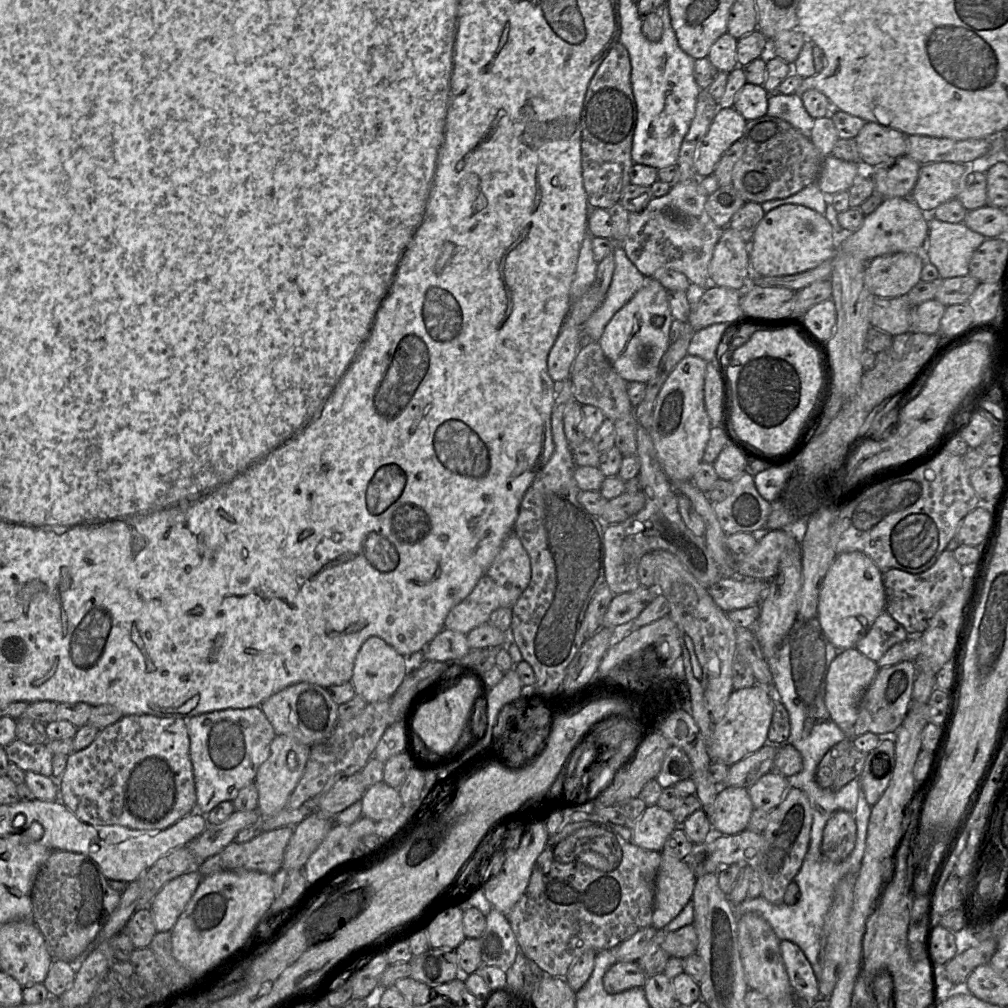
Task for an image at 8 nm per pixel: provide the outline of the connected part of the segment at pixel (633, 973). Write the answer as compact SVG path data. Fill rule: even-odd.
M637 961L616 962L603 976L604 990L609 994L616 994L624 990L643 987L646 974Z

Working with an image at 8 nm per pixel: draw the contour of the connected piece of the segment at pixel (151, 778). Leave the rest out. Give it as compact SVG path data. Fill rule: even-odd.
M128 715L101 729L88 747L67 756L65 770L59 779L59 800L87 824L120 825L148 831L162 831L196 811L197 795L186 719Z

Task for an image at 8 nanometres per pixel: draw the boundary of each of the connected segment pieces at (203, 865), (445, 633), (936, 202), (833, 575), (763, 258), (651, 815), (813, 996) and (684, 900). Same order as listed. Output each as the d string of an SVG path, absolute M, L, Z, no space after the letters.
M284 826L274 830L259 832L253 839L245 843L233 841L219 853L197 862L197 871L204 877L223 871L258 871L274 875L283 866L285 849L293 834L292 826Z
M447 628L441 630L423 649L425 661L460 659L470 651L467 635Z
M961 163L924 164L910 198L920 210L931 214L939 205L957 198L961 178L967 171L968 165Z
M864 553L838 554L827 571L819 591L817 619L828 640L839 649L854 648L885 610L882 572Z
M785 204L766 213L757 225L749 244L751 271L755 275L785 276L816 268L827 259L832 259L839 238L824 215L803 205Z
M657 804L647 806L632 828L632 843L648 850L661 852L677 823L670 811Z
M781 940L780 951L790 984L797 998L804 1003L811 1003L819 998L818 980L801 948L789 940Z
M661 853L652 915L652 926L655 929L665 928L692 899L696 879L685 861Z

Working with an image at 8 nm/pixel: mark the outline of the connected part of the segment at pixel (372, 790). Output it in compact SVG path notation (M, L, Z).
M378 782L366 789L361 798L362 816L373 821L394 817L402 808L403 802L398 789L385 782Z

